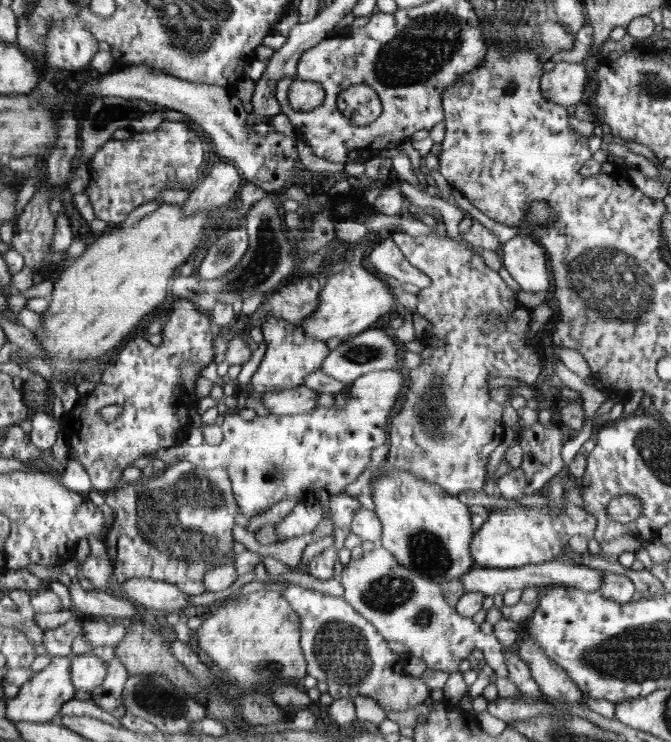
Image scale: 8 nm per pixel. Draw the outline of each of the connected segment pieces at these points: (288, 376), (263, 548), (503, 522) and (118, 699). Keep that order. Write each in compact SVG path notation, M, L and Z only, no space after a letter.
M269 317L269 320L260 328L268 349L264 354L264 360L251 377L249 382L251 391L282 392L301 387L304 384L304 378L321 368L322 363L329 357L330 348L326 346L326 342L308 336L300 326L292 322Z
M244 528L245 532L234 532L234 539L243 543L246 549L259 554L261 558L267 556L282 562L291 569L301 566L301 556L306 546L313 542L313 534L304 534L277 541L269 545L262 545L255 539L255 534Z
M564 500L562 508L550 503L538 507L491 509L482 527L474 534L470 552L478 567L520 568L557 561L561 552L569 549L572 536L583 536L589 541L596 530L597 517L570 500Z
M118 656L109 662L108 674L105 682L98 685L96 690L90 691L92 702L95 702L104 712L112 714L114 718L122 718L128 713L128 709L122 699L122 688L125 687L128 672Z

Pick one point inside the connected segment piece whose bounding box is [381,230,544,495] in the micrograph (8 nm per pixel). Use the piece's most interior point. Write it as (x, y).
(448, 426)

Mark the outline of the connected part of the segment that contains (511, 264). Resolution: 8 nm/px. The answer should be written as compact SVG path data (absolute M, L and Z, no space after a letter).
M515 236L499 246L501 264L520 285L522 291L552 290L551 272L546 268L546 254L532 236Z

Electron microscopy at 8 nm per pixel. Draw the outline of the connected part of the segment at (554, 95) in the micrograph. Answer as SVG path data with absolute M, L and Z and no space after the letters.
M558 62L555 67L541 77L542 93L554 104L575 108L584 99L585 87L588 83L588 74L582 64L578 62Z

